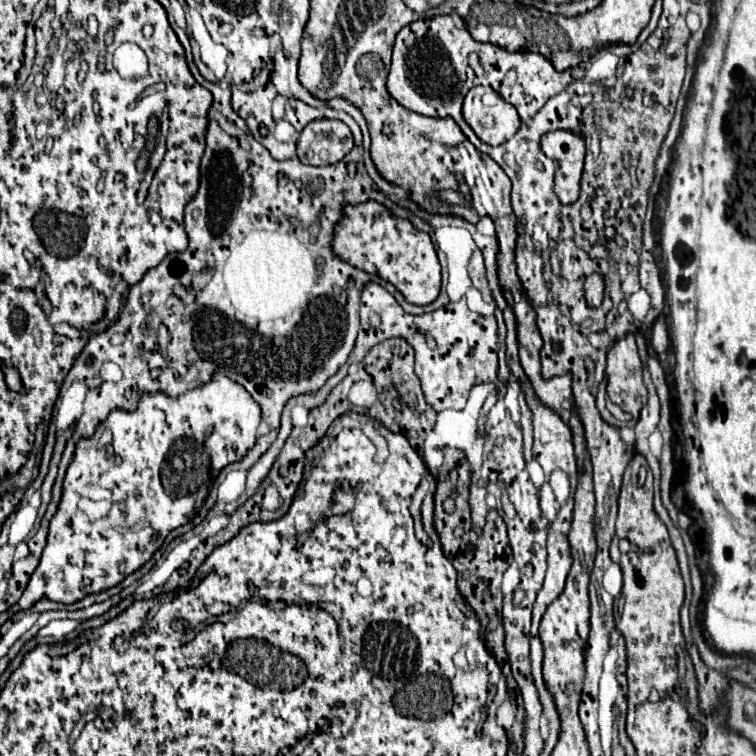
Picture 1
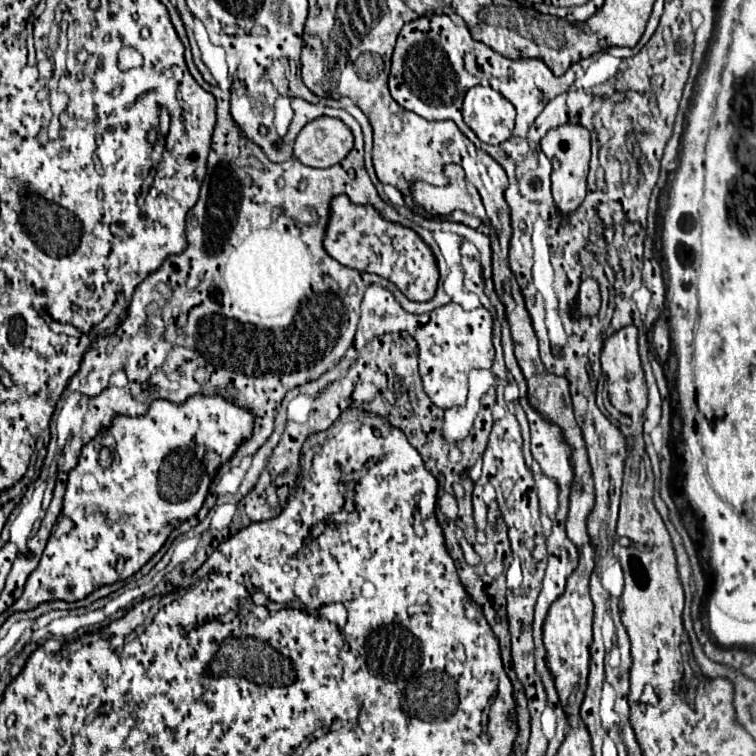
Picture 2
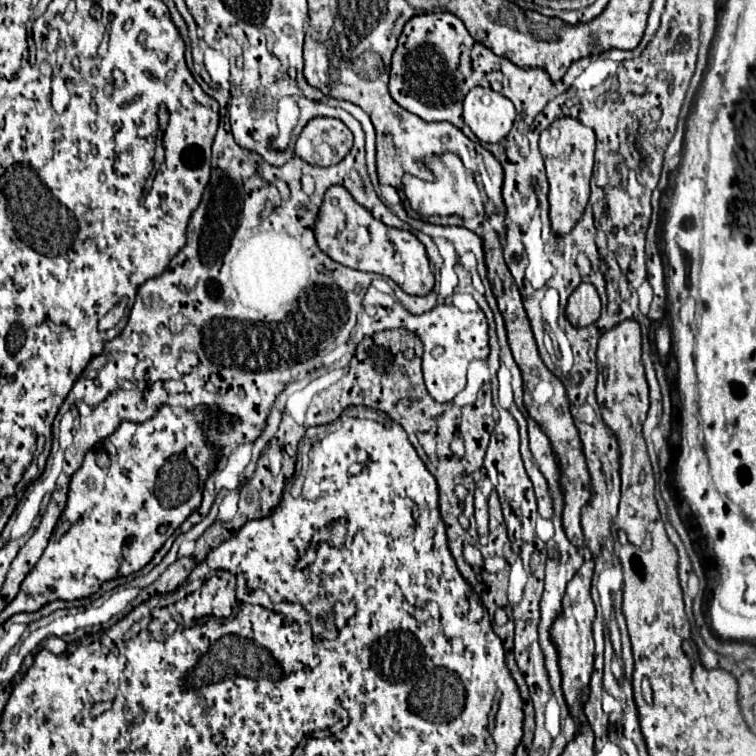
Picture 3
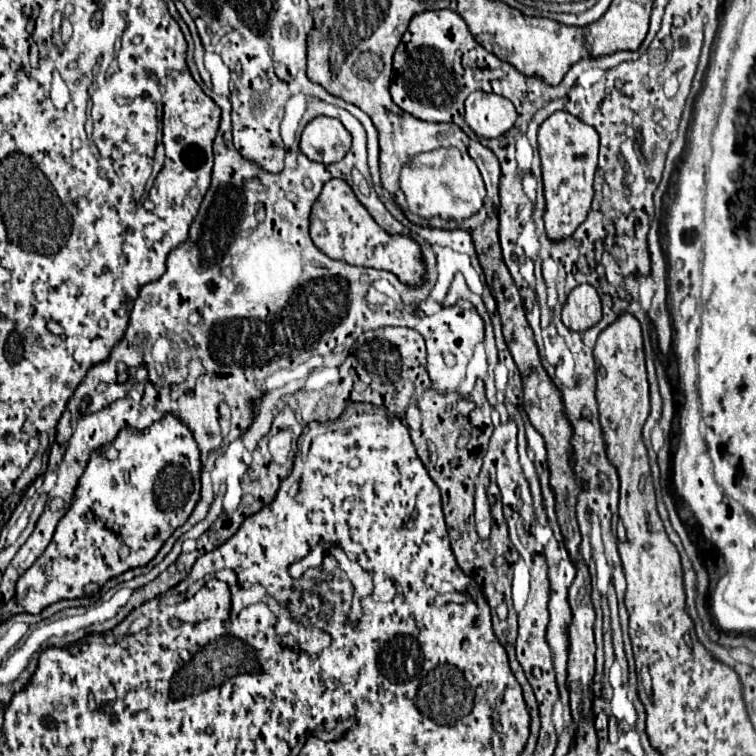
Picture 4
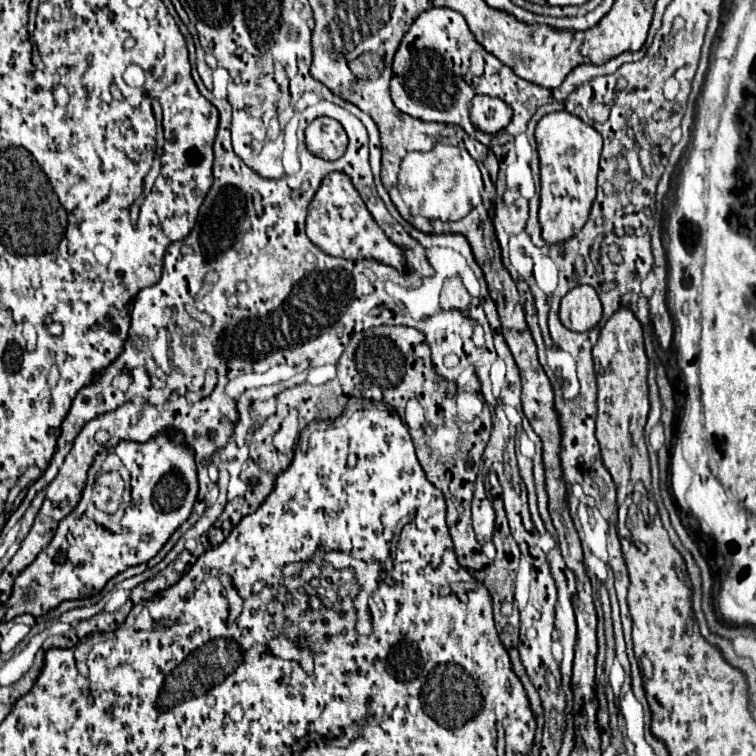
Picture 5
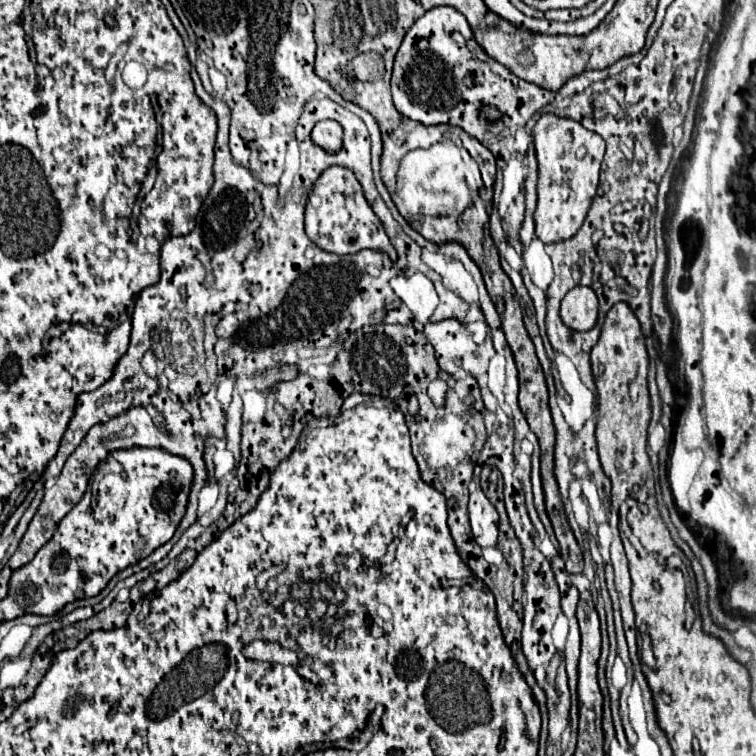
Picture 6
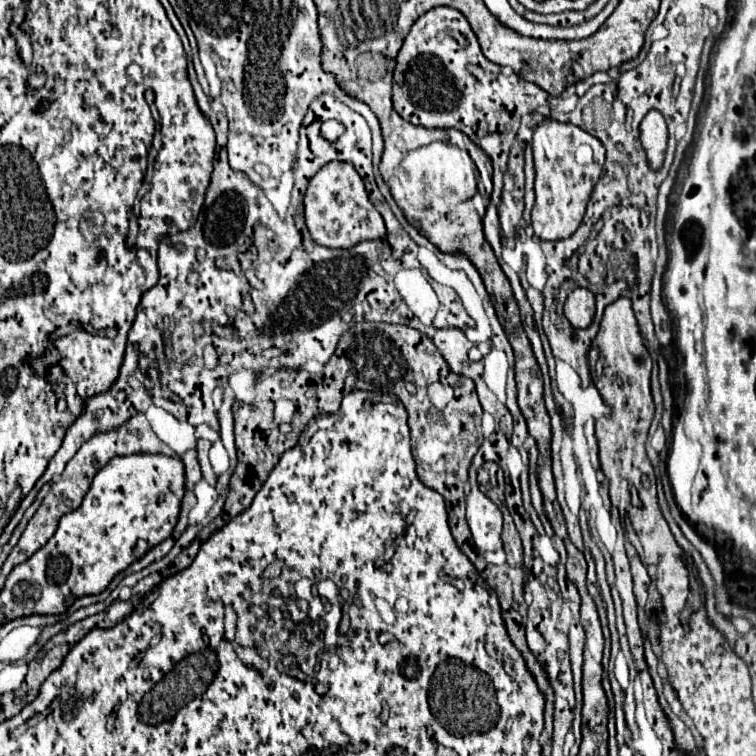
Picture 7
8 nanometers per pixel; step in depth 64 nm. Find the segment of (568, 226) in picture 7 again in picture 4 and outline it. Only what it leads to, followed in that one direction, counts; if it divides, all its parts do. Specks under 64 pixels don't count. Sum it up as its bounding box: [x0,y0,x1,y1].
[540,112,600,240]

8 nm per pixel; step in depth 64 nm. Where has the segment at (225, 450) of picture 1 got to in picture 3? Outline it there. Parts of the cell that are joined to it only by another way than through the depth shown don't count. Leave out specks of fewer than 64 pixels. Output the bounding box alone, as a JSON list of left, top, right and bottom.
[20,406,218,612]

